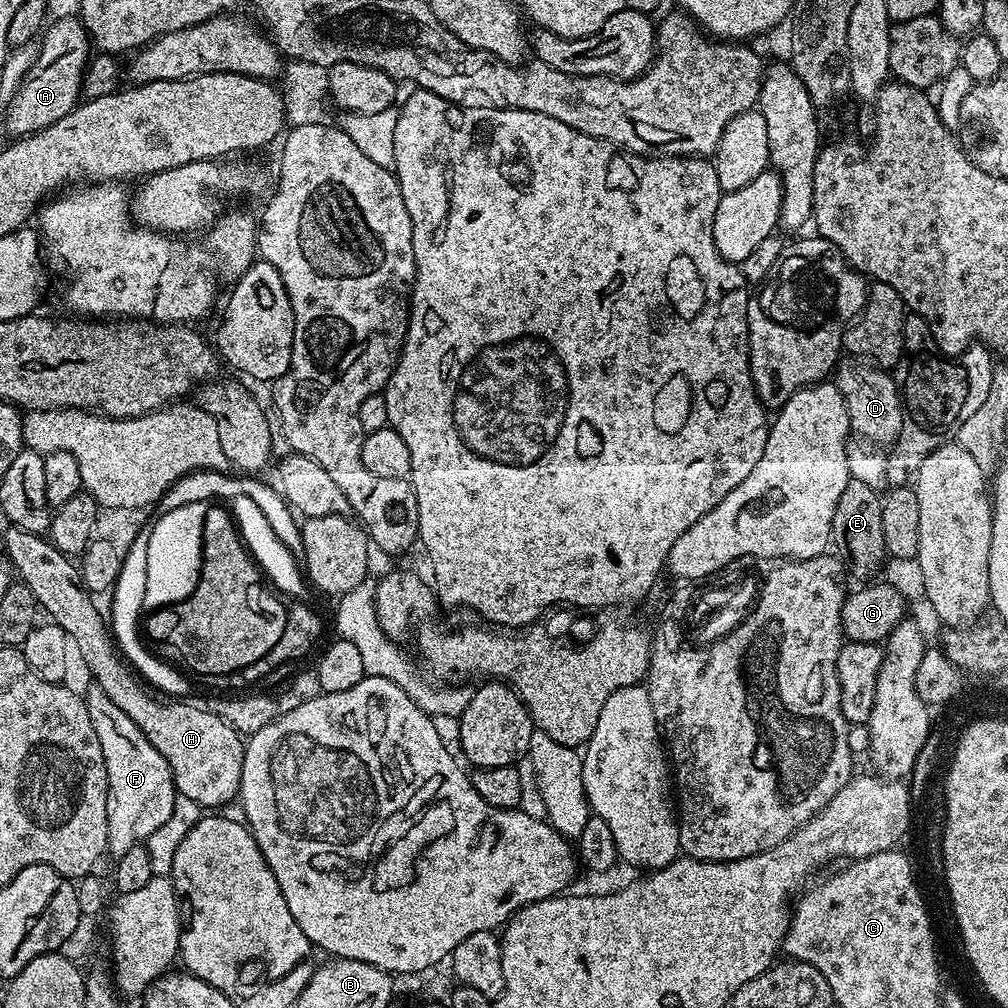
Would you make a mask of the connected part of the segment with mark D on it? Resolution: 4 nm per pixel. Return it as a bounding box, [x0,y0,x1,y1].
[834,358,906,446]

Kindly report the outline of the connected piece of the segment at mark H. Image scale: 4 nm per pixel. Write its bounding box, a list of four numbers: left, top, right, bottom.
[3,526,245,810]

